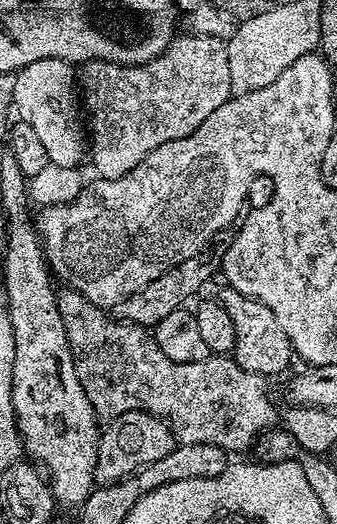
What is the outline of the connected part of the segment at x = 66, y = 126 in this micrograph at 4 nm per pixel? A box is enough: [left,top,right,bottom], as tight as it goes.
[16,58,88,167]

